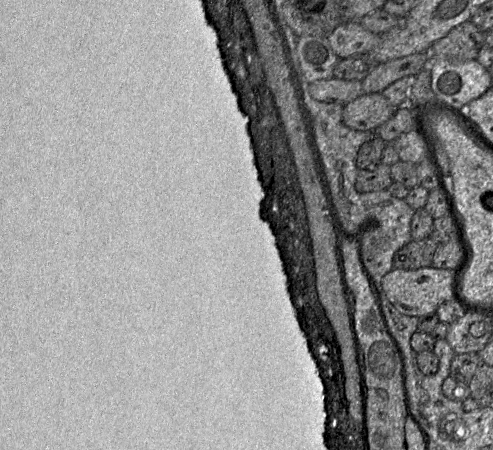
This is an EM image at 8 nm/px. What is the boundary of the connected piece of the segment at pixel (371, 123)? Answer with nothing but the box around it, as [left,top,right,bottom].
[343,93,395,132]

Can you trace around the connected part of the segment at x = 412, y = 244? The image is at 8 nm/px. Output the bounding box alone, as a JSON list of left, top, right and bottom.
[394,237,439,269]

